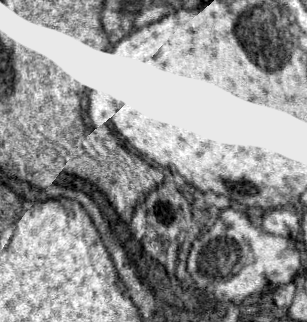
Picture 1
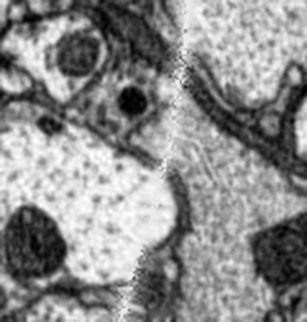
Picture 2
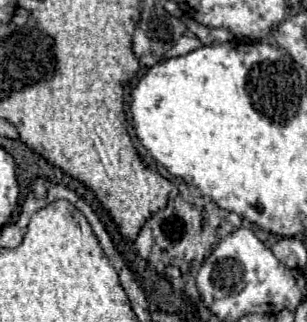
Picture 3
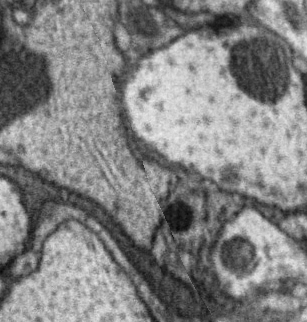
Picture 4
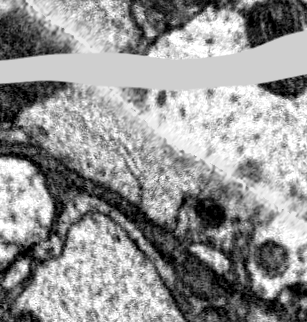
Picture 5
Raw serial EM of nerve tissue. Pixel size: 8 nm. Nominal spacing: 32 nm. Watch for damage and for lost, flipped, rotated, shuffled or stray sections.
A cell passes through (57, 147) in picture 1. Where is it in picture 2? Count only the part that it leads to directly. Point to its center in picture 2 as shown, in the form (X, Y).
(249, 235)

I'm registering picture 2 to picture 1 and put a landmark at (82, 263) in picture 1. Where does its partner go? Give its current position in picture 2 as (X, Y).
(218, 42)

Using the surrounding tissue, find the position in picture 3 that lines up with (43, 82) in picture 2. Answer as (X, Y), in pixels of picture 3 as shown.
(261, 249)

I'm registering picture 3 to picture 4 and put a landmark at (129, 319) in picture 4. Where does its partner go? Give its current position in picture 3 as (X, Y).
(106, 305)

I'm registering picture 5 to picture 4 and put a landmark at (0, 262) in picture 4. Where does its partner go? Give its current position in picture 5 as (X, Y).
(23, 244)

